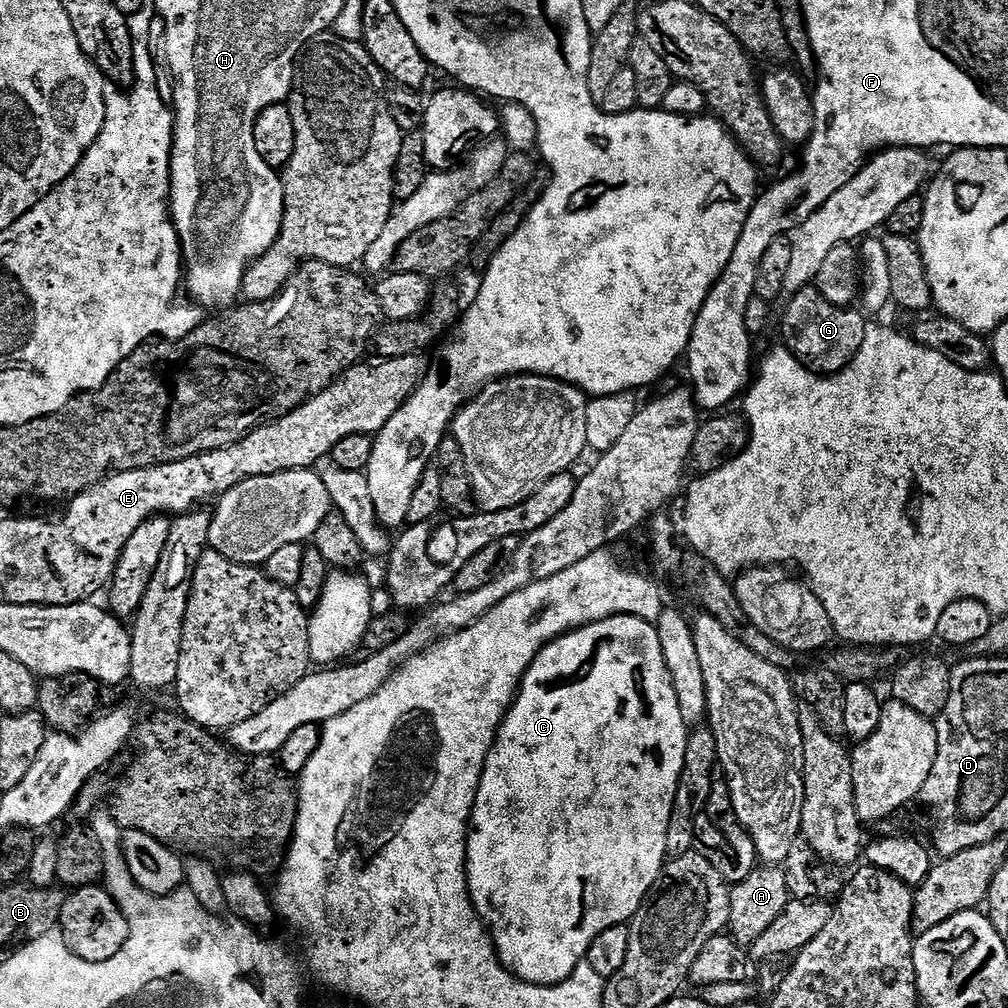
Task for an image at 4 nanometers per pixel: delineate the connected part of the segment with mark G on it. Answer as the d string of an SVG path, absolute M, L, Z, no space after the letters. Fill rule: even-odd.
M815 286L791 293L787 299L788 305L780 316L783 347L789 348L804 367L817 374L835 374L848 367L862 346L862 338L866 338L866 329L870 327L869 321L864 321L865 313L852 306L826 302Z

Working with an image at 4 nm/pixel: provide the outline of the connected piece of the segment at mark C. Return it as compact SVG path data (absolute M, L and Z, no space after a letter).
M611 616L584 628L565 632L557 640L545 644L544 649L536 655L511 708L504 715L484 763L472 807L466 865L472 905L492 937L500 963L519 980L526 984L562 984L587 957L590 942L594 942L602 930L631 921L669 859L666 830L670 826L674 794L678 790L678 778L686 758L689 731L689 725L682 722L682 710L678 710L670 670L666 670L666 658L662 658L662 642L658 642L658 630L651 620L637 616Z

